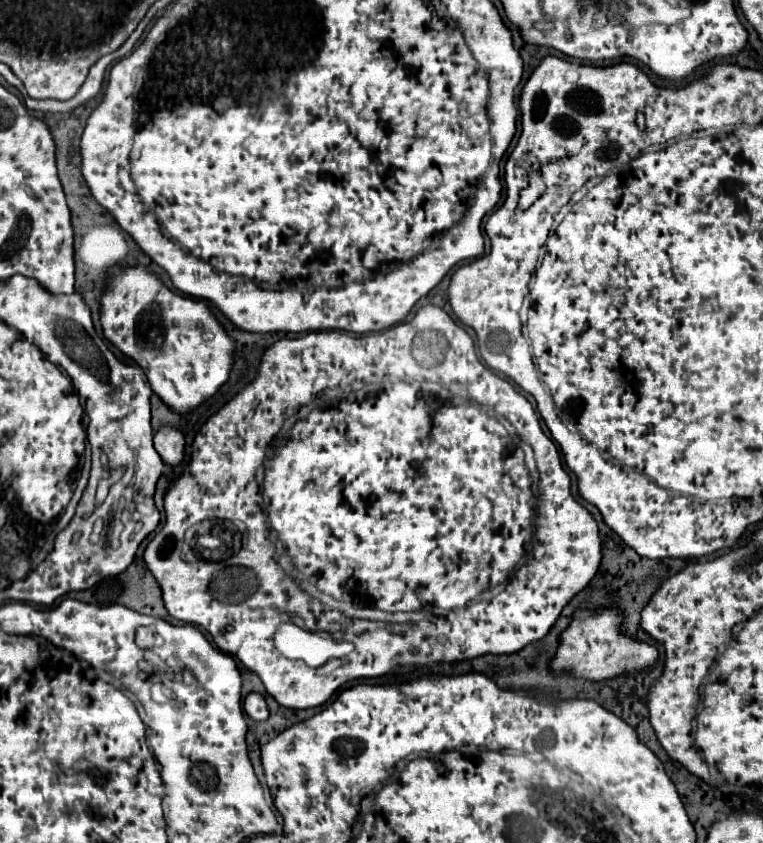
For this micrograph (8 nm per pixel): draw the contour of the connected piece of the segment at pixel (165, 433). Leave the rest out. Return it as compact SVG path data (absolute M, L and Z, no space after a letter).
M162 428L154 434L154 448L166 464L176 466L184 460L186 442L184 442L184 436L178 430Z

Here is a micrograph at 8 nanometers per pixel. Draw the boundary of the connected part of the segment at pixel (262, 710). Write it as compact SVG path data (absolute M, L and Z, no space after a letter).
M250 692L244 700L244 710L254 720L266 720L268 718L268 706L260 692Z

